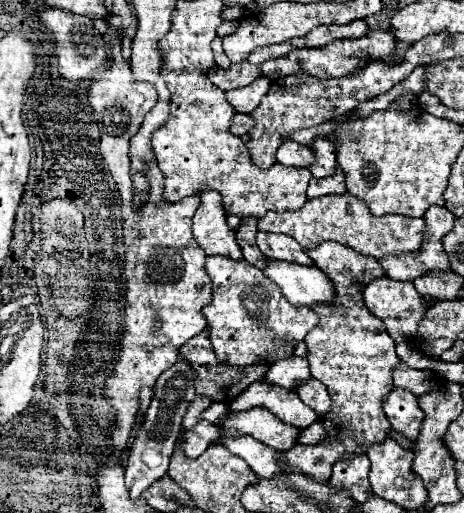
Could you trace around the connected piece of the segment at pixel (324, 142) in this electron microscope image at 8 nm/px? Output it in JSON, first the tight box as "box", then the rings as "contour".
{"box":[308,136,336,178],"contour":[[[320,136],[314,138],[308,144],[314,152],[316,152],[316,160],[314,164],[308,166],[308,170],[312,172],[314,178],[328,178],[334,174],[334,166],[336,166],[336,144],[334,140],[330,140],[328,136]]]}

